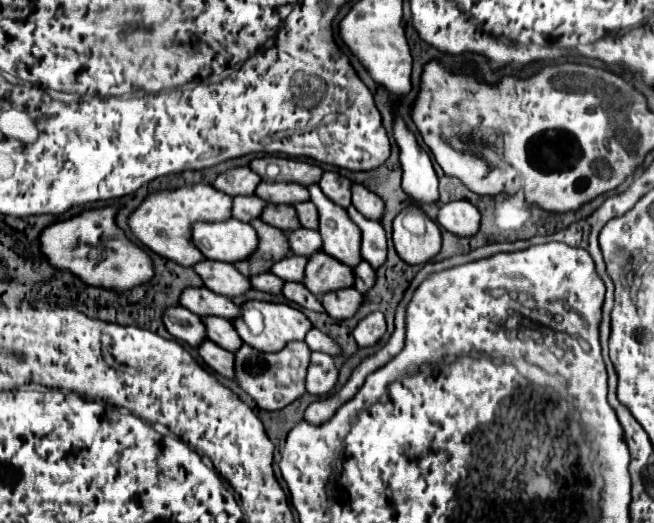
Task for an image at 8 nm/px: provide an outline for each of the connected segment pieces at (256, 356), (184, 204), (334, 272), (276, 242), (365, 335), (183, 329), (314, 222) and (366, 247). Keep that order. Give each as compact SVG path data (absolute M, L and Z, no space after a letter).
M306 342L286 344L280 352L260 352L248 344L242 344L234 352L234 378L236 384L258 404L262 410L282 410L300 398L304 388L304 376L310 362L310 348Z
M194 184L176 190L158 190L144 198L144 202L128 216L128 226L132 234L148 246L152 252L174 260L182 266L192 266L202 260L202 252L190 240L190 226L198 220L202 222L218 222L230 218L232 198L210 184Z
M316 252L308 258L304 282L302 282L312 294L320 296L324 292L348 288L354 284L352 268L346 264L340 264L340 260L334 260L326 252Z
M260 218L250 220L250 226L258 234L258 248L246 260L238 260L238 262L232 264L244 276L254 276L254 274L260 274L260 272L268 272L270 266L276 260L284 258L290 252L286 234L282 230L272 228L270 224L262 222Z
M370 312L366 318L362 318L354 328L354 338L360 348L374 346L386 332L386 322L382 312Z
M182 306L166 308L162 322L174 338L178 338L190 346L198 346L206 338L206 330L204 330L202 320Z
M308 200L304 204L294 204L296 212L298 212L298 220L304 228L312 228L316 230L318 228L318 212L316 212L316 206Z
M350 206L346 212L362 232L362 242L360 242L362 258L368 260L372 268L378 268L386 260L386 234L382 224L362 216L354 206Z

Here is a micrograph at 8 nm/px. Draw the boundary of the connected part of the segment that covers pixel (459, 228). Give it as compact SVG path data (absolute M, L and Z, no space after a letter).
M452 200L438 210L438 224L456 236L472 236L480 226L480 212L468 200Z

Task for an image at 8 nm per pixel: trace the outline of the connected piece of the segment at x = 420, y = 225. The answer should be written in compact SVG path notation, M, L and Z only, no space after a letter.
M412 200L394 218L392 242L398 256L408 264L426 264L440 252L440 228L432 222L420 204Z

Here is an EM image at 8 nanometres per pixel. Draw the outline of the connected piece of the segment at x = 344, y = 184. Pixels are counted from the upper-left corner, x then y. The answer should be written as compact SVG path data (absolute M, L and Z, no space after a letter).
M324 172L318 186L322 188L322 192L336 204L340 204L342 208L350 206L350 186L352 182L336 172Z

